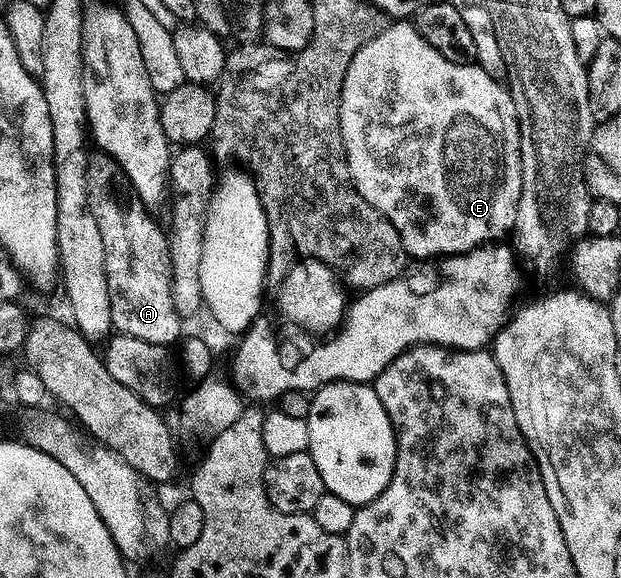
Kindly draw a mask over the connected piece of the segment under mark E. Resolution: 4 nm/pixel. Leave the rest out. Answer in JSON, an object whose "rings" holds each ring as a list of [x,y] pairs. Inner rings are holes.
{"rings":[[[390,22],[382,35],[375,37],[375,41],[371,41],[363,49],[359,49],[359,57],[351,61],[351,69],[347,69],[347,81],[343,81],[341,128],[353,182],[367,201],[367,205],[379,209],[399,229],[410,260],[432,261],[447,255],[466,255],[468,251],[475,251],[478,247],[493,245],[504,240],[501,238],[508,231],[510,234],[516,228],[519,201],[523,193],[523,157],[521,126],[515,101],[508,86],[486,75],[481,66],[447,61],[439,50],[433,48],[421,36],[412,22]]]}

